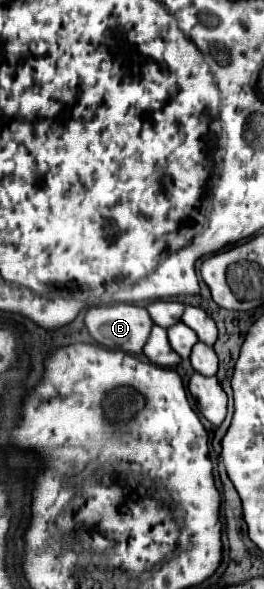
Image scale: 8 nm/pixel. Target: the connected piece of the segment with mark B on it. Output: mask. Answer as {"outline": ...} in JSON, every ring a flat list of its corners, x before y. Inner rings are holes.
{"outline":[[113,303,113,305,103,305,103,307,89,307,85,311,85,327,97,343,101,343,109,349,121,349,121,351,139,355,149,337,153,321,151,321,149,313,145,311,145,307,141,307,141,305]]}

